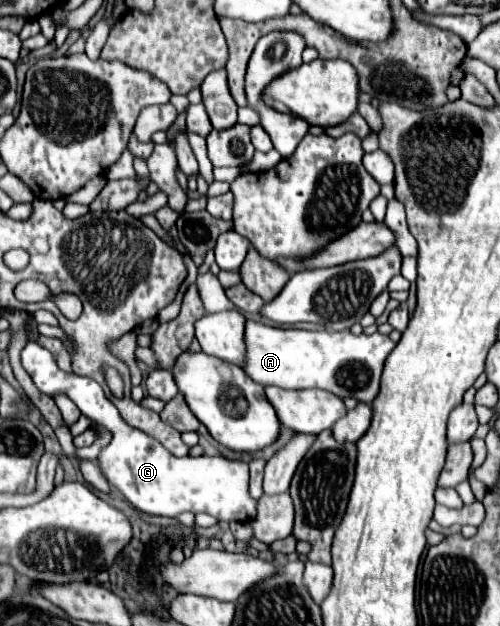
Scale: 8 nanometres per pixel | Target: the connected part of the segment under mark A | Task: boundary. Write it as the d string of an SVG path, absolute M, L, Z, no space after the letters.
M247 321L245 343L249 349L249 365L245 373L263 387L275 385L281 389L325 389L345 399L353 397L359 403L371 403L379 393L379 379L387 355L395 343L389 335L353 335L345 331L303 331L279 329L255 321Z

